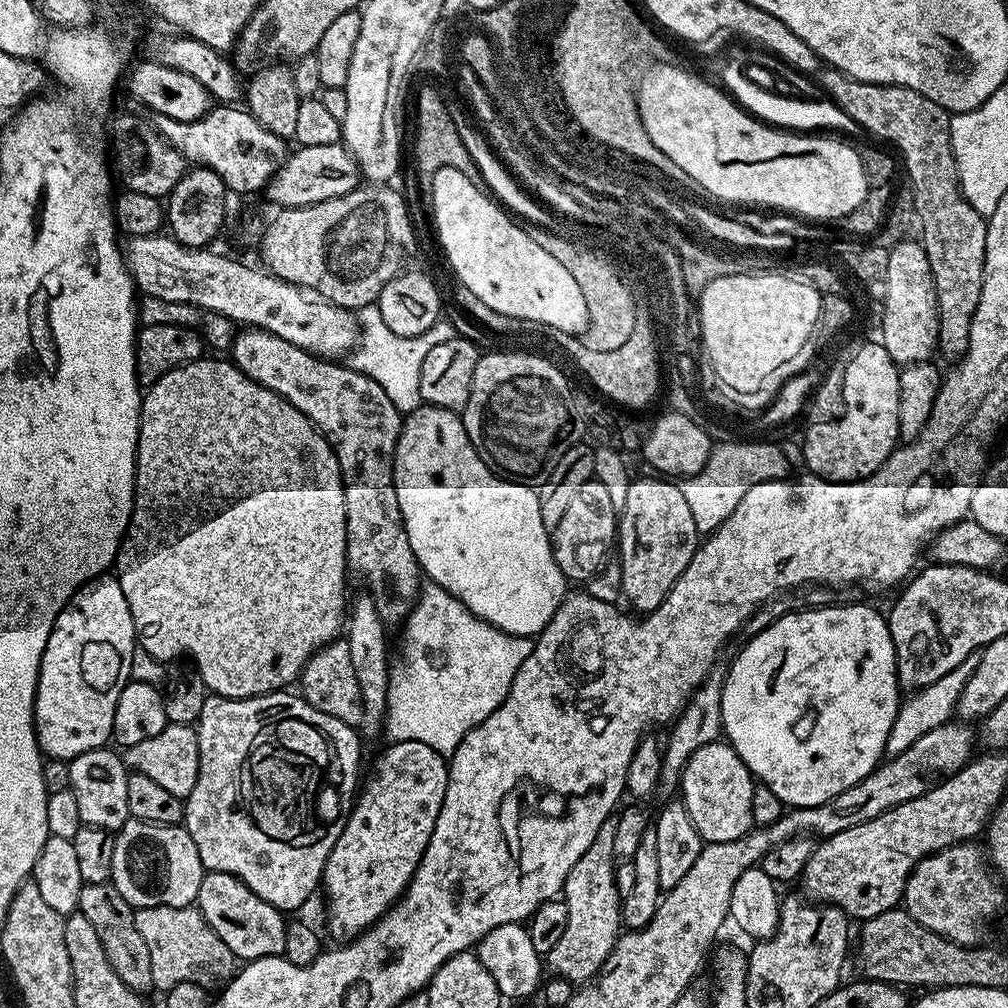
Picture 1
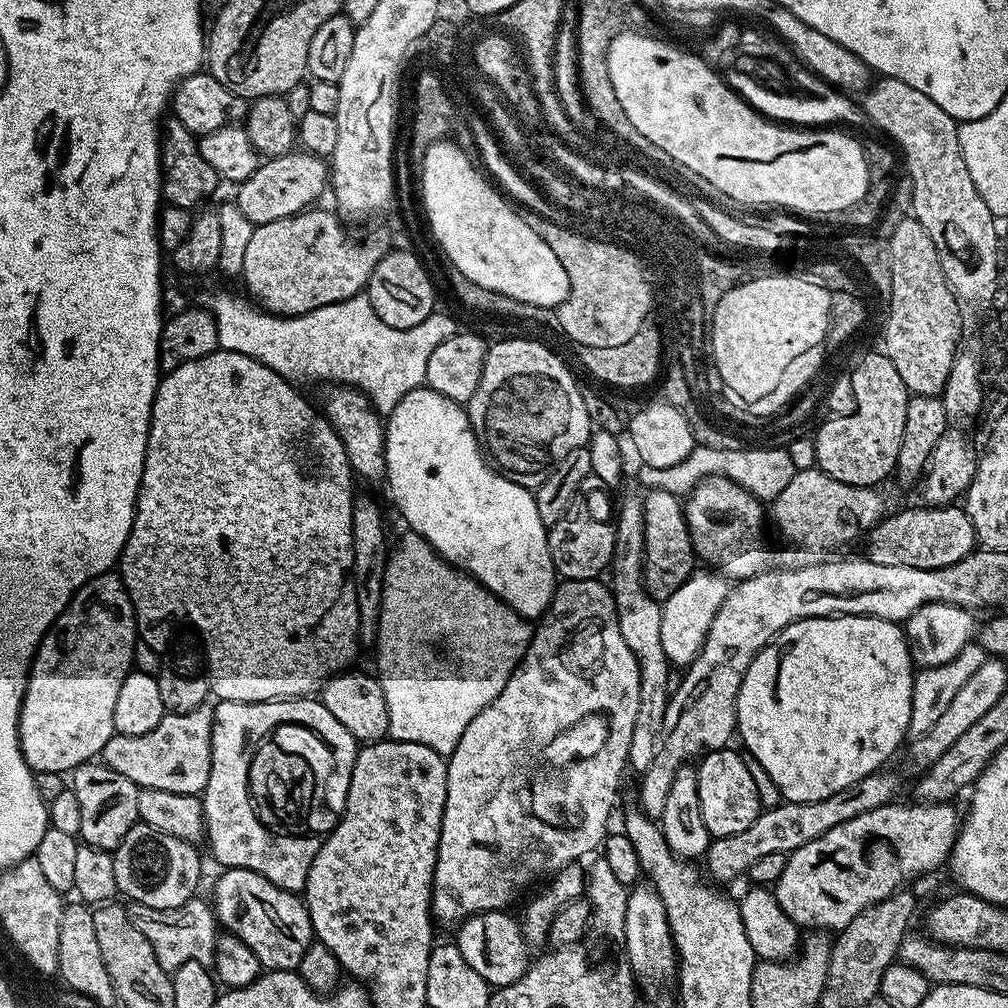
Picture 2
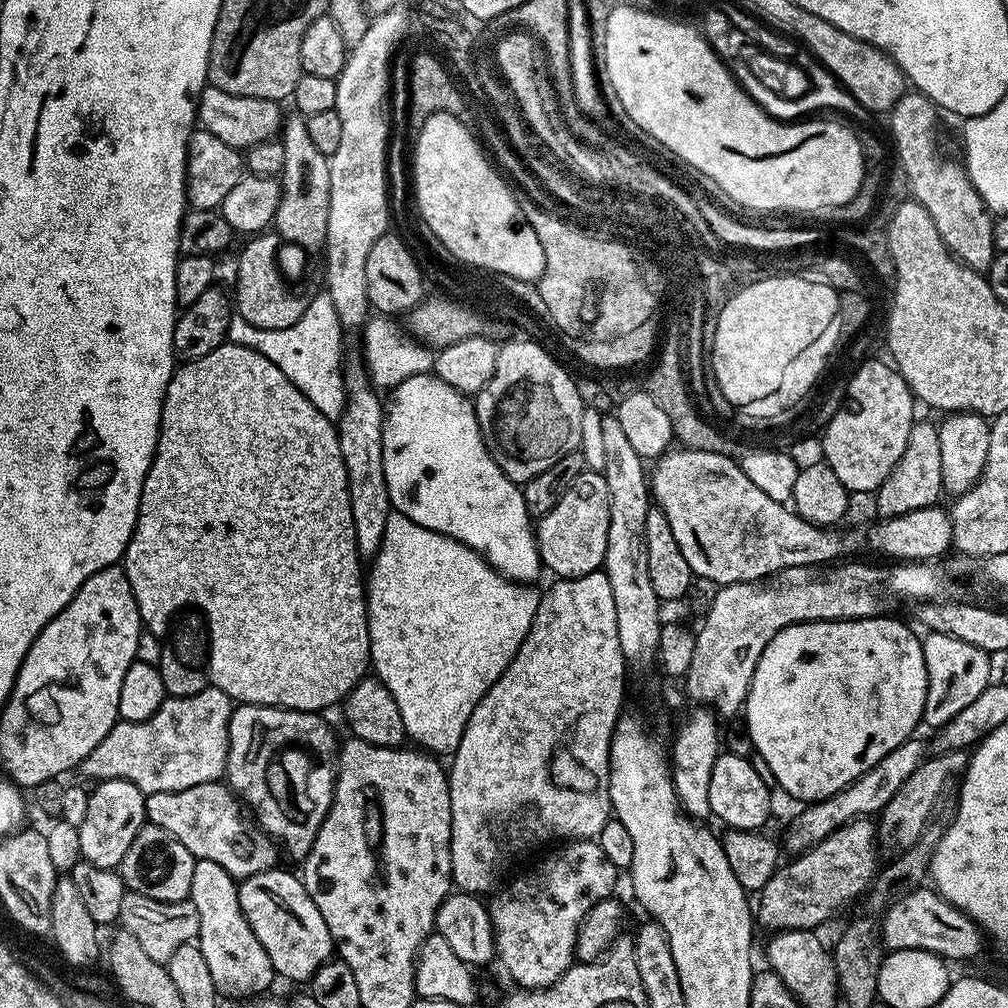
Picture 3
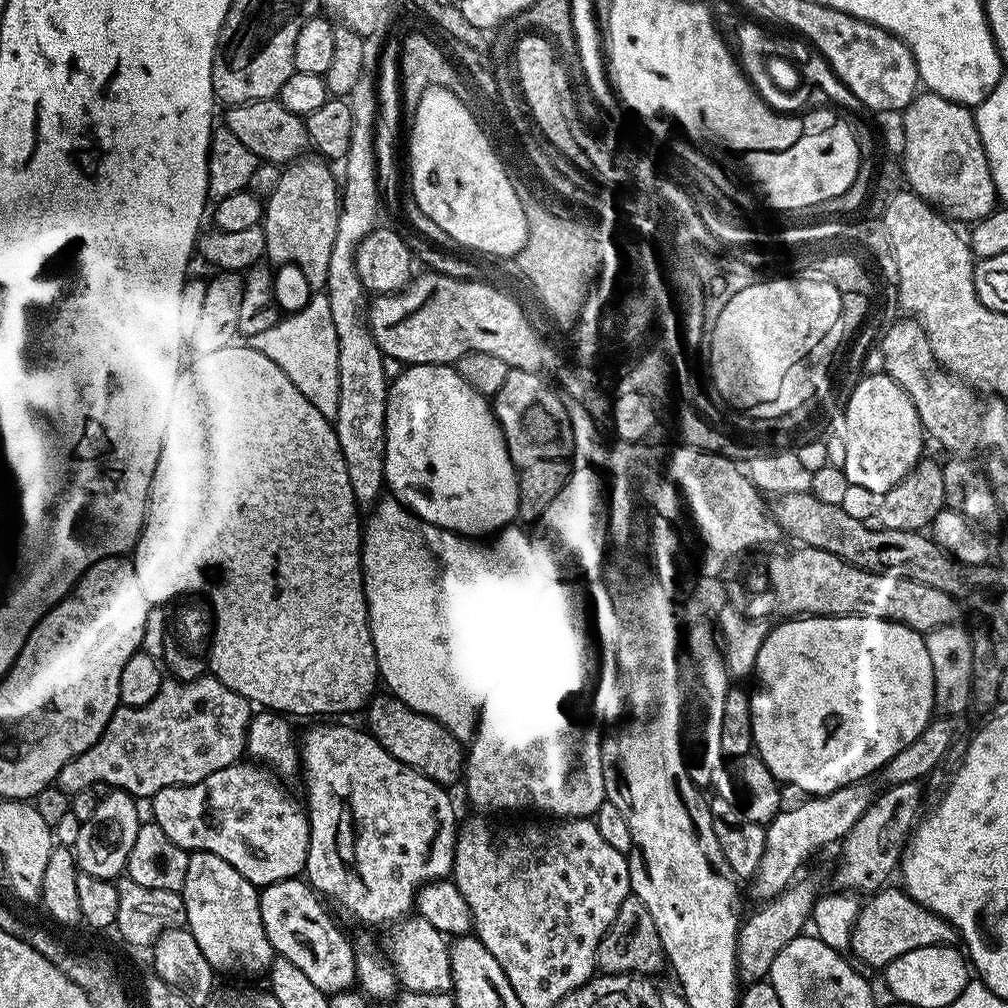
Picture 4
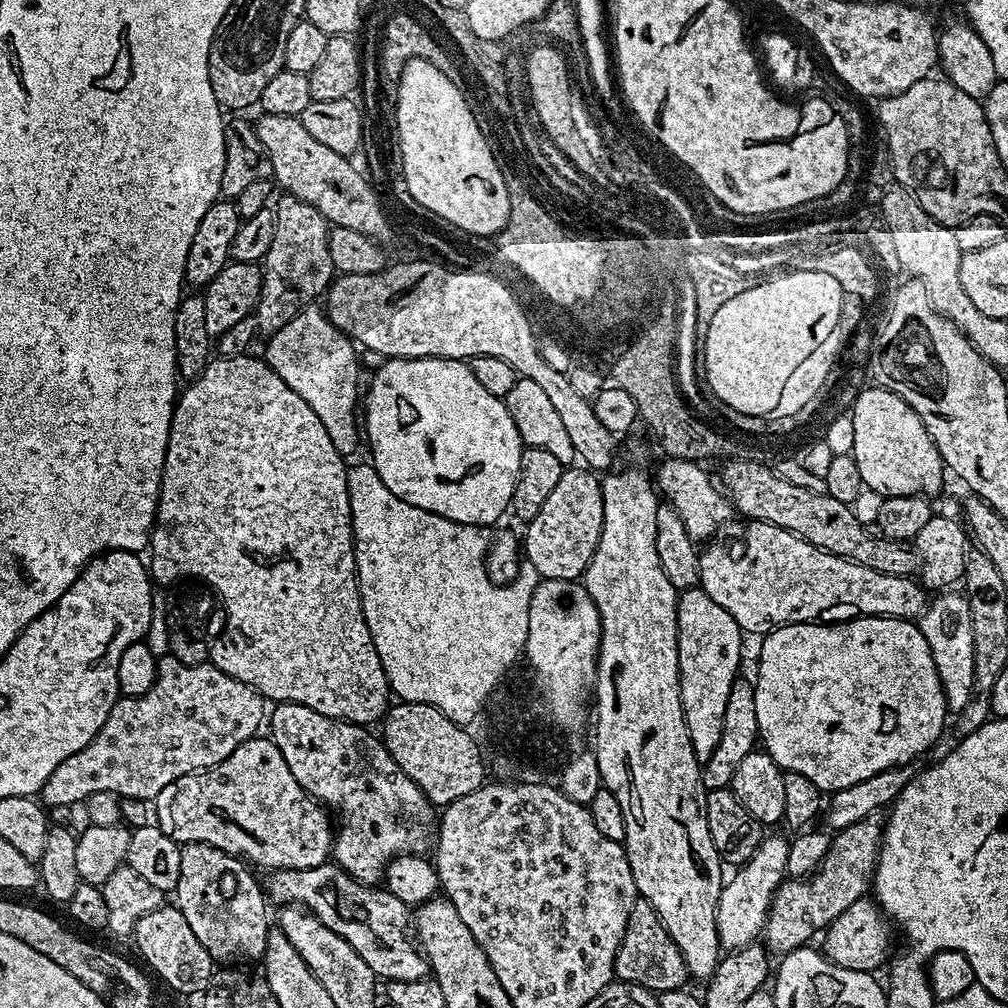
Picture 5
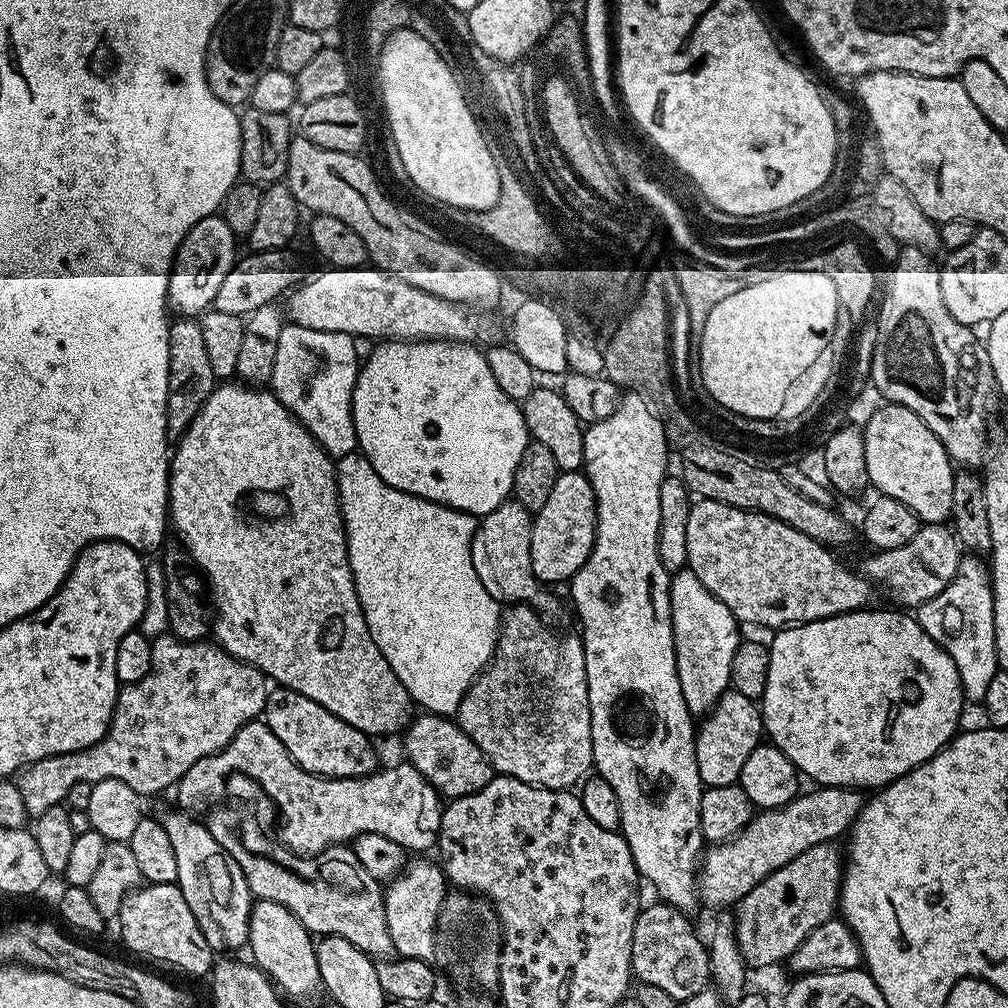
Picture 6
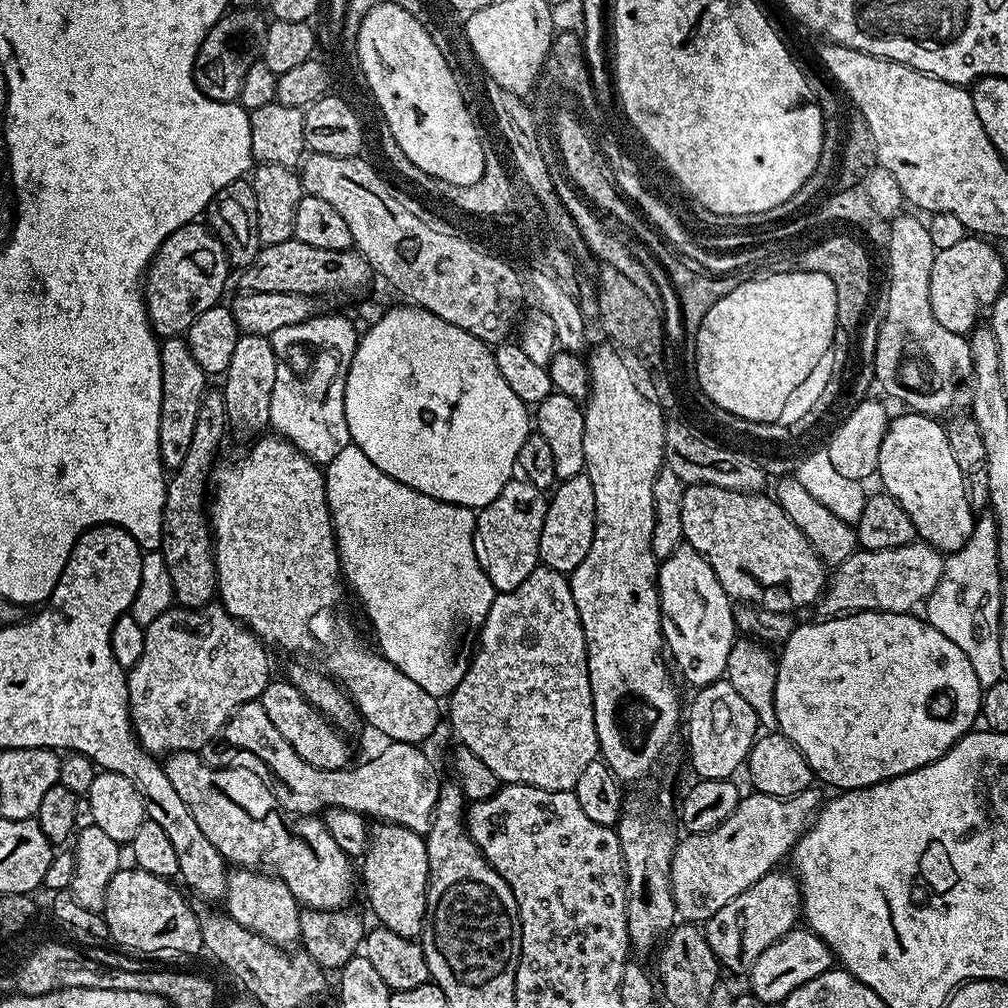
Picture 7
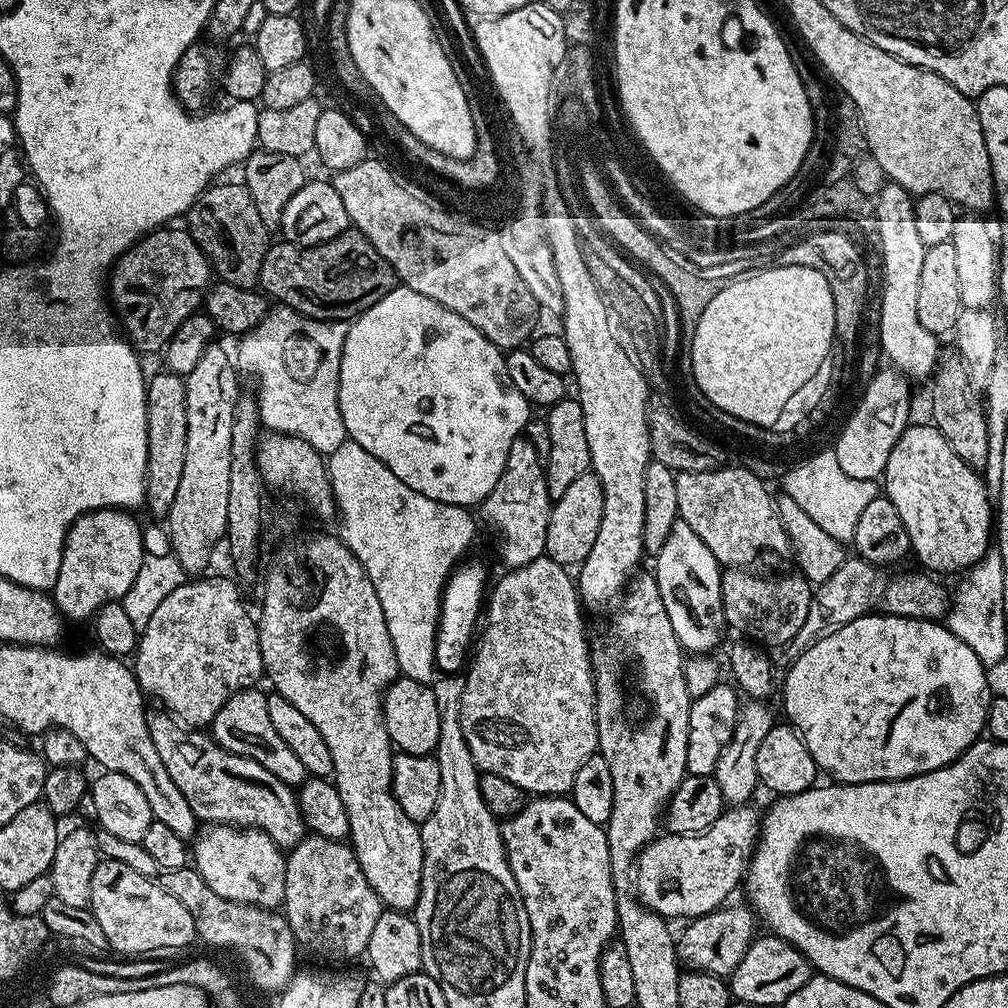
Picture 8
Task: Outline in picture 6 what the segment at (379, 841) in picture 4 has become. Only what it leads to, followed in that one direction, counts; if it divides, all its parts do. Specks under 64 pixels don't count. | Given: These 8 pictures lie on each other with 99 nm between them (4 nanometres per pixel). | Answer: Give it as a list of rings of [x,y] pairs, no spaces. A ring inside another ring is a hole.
[[[273,687],[266,698],[266,706],[262,713],[264,723],[274,730],[274,738],[286,746],[290,758],[302,770],[315,776],[330,778],[354,778],[369,776],[377,771],[376,748],[373,741],[362,730],[350,726],[350,722],[342,722],[338,714],[330,714],[326,706],[318,706],[314,698],[306,698],[306,694],[298,694],[289,688]]]

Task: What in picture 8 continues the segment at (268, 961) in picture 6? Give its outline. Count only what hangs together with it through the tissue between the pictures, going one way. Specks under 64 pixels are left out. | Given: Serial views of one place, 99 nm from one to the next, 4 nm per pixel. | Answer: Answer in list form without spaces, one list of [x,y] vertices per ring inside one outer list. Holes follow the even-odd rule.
[[[208,824],[194,837],[194,867],[222,898],[239,904],[276,910],[283,905],[286,890],[285,853],[280,845],[259,828],[241,828],[231,824]]]

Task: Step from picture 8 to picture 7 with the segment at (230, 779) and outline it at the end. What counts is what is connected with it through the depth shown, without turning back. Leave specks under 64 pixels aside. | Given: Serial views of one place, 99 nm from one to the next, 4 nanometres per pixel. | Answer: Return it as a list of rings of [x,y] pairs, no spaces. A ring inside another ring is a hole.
[[[199,751],[174,752],[167,757],[168,761],[166,760],[162,767],[166,770],[170,783],[174,785],[174,791],[181,796],[182,802],[186,802],[186,810],[194,814],[194,822],[198,822],[202,834],[206,834],[206,838],[214,842],[214,846],[225,861],[249,870],[257,866],[261,869],[269,868],[264,870],[282,881],[290,890],[290,894],[294,894],[296,901],[305,909],[324,912],[347,909],[352,895],[356,892],[355,886],[352,885],[353,861],[344,853],[342,846],[334,842],[334,834],[330,834],[323,819],[315,815],[297,815],[296,821],[287,820],[284,817],[285,809],[282,804],[280,809],[280,804],[276,801],[277,793],[259,771],[251,772],[248,768],[211,768],[200,755]]]

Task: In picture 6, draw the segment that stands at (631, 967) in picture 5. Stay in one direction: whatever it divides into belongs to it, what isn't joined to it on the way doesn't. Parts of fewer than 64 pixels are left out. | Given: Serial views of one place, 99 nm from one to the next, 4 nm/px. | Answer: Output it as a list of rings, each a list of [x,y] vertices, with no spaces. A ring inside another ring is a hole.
[[[645,903],[634,922],[632,975],[640,984],[658,986],[658,990],[666,990],[672,1000],[683,1002],[709,987],[708,948],[705,941],[703,944],[696,937],[685,913],[671,904],[655,903]]]

